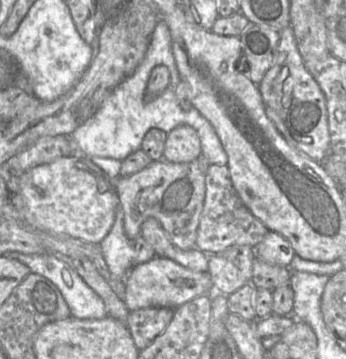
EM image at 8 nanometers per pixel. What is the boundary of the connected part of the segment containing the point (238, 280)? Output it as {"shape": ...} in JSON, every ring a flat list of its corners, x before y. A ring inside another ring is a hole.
{"shape":[[209,254,209,270,214,291,229,296,249,283,240,270,222,254]]}

